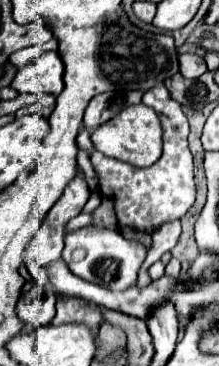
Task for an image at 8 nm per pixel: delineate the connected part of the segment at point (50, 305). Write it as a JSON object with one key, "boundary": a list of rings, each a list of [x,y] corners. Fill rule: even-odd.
{"boundary":[[[36,283],[28,293],[24,293],[18,299],[16,313],[26,323],[26,329],[32,331],[34,327],[48,325],[54,319],[54,313],[56,313],[54,303],[56,303],[56,297],[54,297],[52,285]]]}

